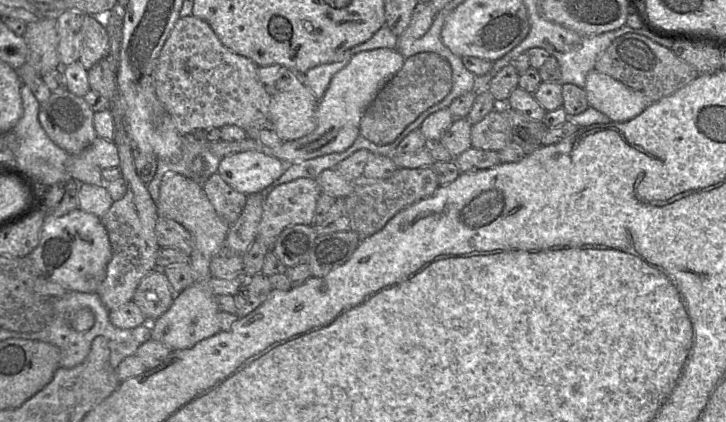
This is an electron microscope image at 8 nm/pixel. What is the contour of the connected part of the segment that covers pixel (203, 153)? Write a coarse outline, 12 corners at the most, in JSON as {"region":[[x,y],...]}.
{"region":[[184,134],[179,160],[157,159],[146,184],[157,204],[168,171],[192,180],[208,179],[221,158],[207,149],[206,139]]}

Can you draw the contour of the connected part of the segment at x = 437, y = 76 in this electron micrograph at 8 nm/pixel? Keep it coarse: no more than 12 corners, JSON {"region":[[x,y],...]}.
{"region":[[434,52],[404,59],[365,109],[359,135],[391,142],[451,90]]}

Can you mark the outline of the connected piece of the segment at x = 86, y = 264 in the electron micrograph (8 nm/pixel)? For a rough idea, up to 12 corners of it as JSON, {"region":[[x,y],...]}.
{"region":[[47,213],[27,256],[68,291],[97,293],[112,250],[101,218]]}

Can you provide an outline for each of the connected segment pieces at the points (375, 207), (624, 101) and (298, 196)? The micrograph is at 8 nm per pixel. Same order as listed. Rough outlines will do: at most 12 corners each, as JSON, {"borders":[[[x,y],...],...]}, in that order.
{"borders":[[[430,166],[356,180],[348,230],[361,239],[438,187]],[[596,70],[584,90],[589,106],[614,122],[653,103]],[[316,178],[272,188],[256,239],[272,250],[285,228],[312,224]]]}

